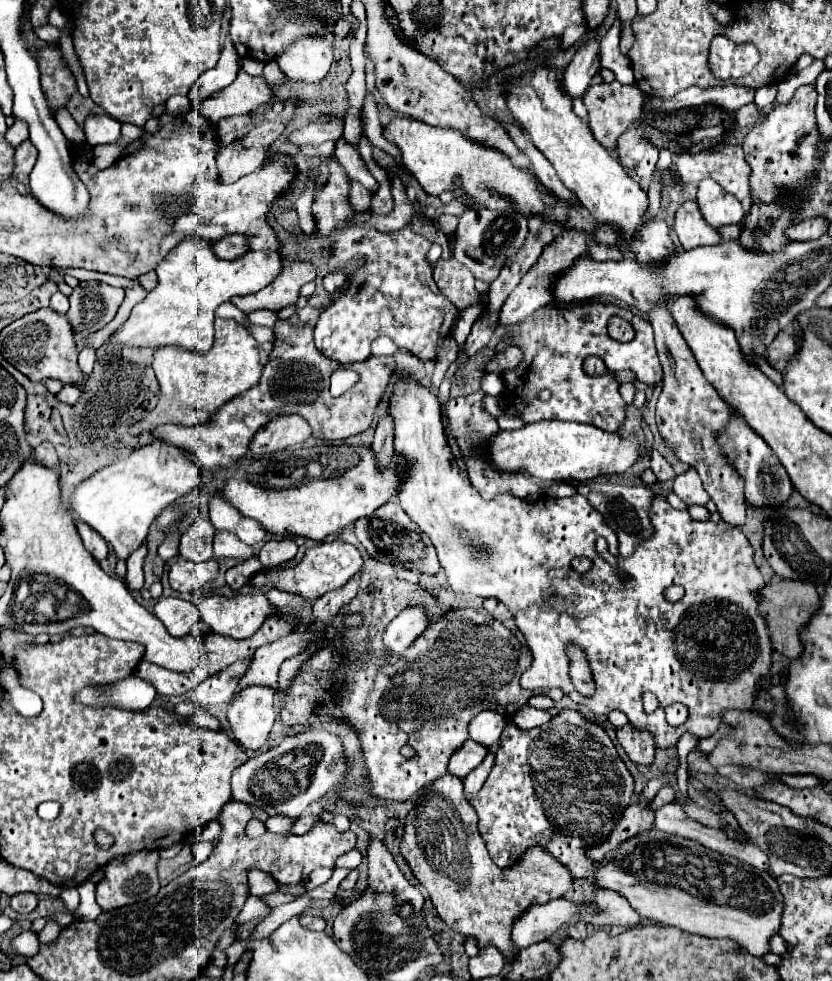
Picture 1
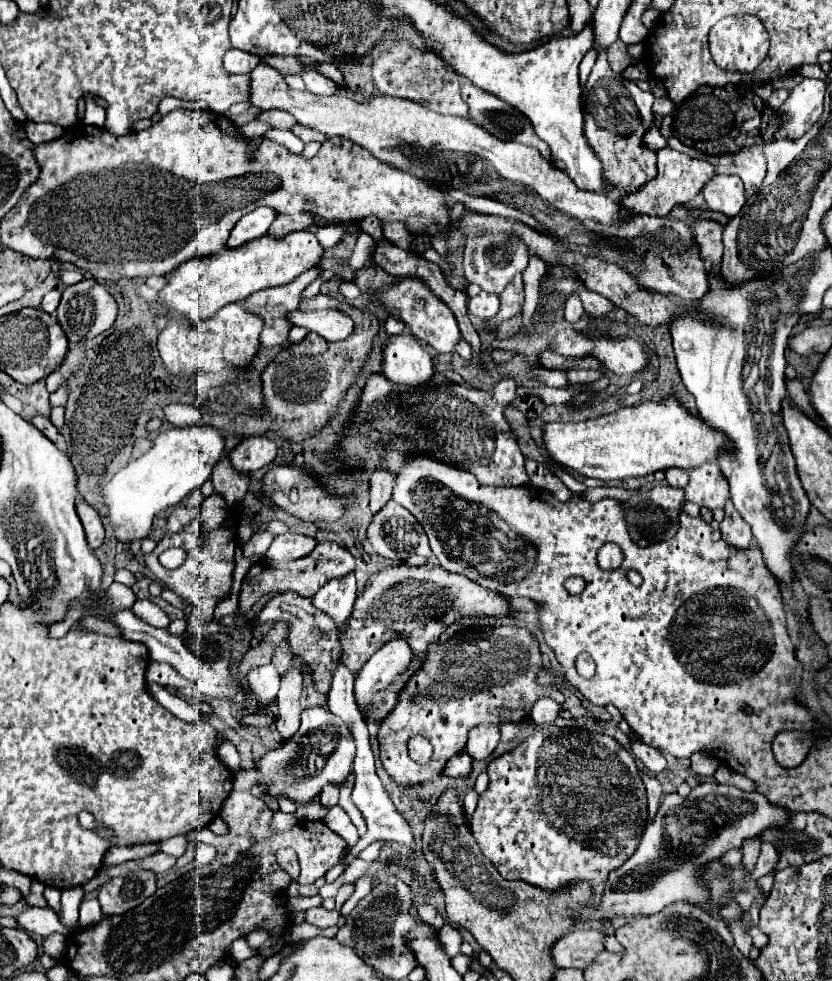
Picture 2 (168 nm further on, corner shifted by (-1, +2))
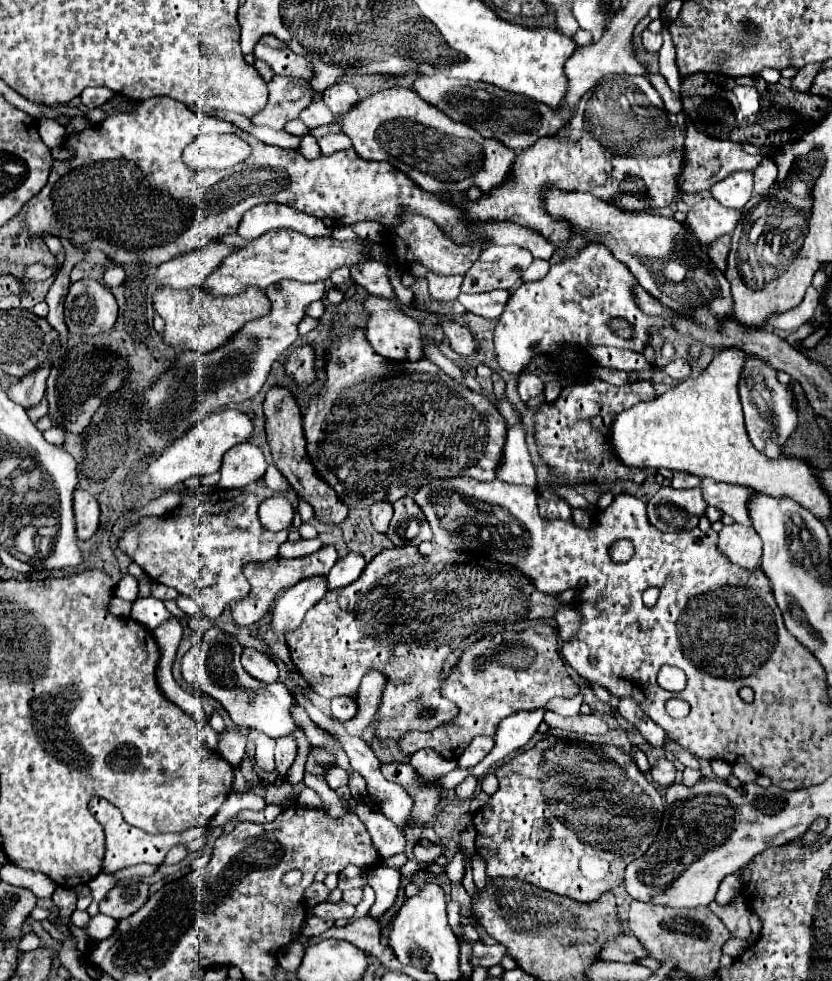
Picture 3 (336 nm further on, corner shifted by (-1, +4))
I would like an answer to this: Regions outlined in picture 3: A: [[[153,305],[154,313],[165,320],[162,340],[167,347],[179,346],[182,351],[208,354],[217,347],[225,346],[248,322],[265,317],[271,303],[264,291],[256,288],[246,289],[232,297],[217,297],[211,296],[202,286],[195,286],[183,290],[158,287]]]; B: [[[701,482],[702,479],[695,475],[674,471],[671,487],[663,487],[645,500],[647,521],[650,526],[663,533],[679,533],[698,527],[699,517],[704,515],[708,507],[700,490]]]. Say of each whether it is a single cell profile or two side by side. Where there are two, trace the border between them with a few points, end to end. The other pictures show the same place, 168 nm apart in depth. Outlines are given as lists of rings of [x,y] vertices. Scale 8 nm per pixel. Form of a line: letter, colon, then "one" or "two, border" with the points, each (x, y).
A: one
B: two, border (671, 487), (677, 489), (699, 487)

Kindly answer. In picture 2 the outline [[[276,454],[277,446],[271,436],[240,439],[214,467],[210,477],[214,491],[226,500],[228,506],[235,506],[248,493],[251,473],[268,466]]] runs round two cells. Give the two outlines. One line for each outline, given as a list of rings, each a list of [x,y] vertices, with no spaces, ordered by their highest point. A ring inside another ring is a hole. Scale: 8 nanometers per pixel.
[[[253,436],[240,439],[237,446],[227,451],[231,467],[240,475],[247,475],[268,466],[276,458],[277,446],[271,436]]]
[[[226,456],[214,467],[210,481],[213,483],[214,491],[226,500],[226,504],[235,506],[248,493],[250,478],[237,473]]]

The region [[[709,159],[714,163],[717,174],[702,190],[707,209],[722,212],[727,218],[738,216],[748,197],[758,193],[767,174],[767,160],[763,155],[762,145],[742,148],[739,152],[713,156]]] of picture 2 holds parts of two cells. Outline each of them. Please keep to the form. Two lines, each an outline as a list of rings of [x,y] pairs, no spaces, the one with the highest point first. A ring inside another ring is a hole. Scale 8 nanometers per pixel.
[[[762,145],[742,148],[739,152],[709,157],[717,174],[735,175],[741,178],[746,197],[754,196],[767,174],[767,160]]]
[[[716,174],[703,187],[702,194],[709,211],[722,212],[727,218],[738,216],[748,200],[743,181],[735,175]]]

